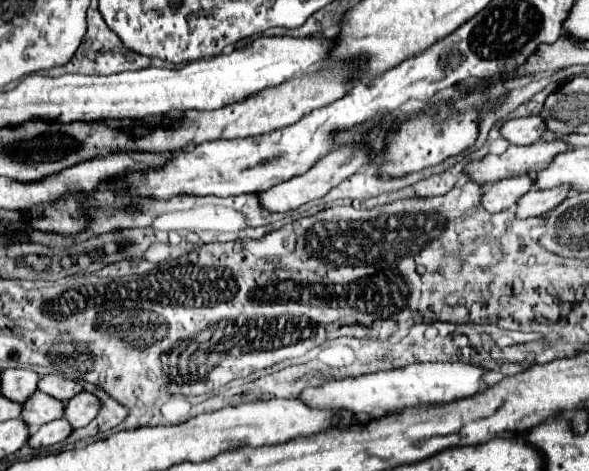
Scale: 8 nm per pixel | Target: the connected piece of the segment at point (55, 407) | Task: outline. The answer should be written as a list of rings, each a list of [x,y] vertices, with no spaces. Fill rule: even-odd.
[[[35,390],[25,402],[23,402],[23,410],[21,410],[21,420],[31,428],[37,430],[41,424],[53,422],[57,418],[63,416],[63,402]]]

